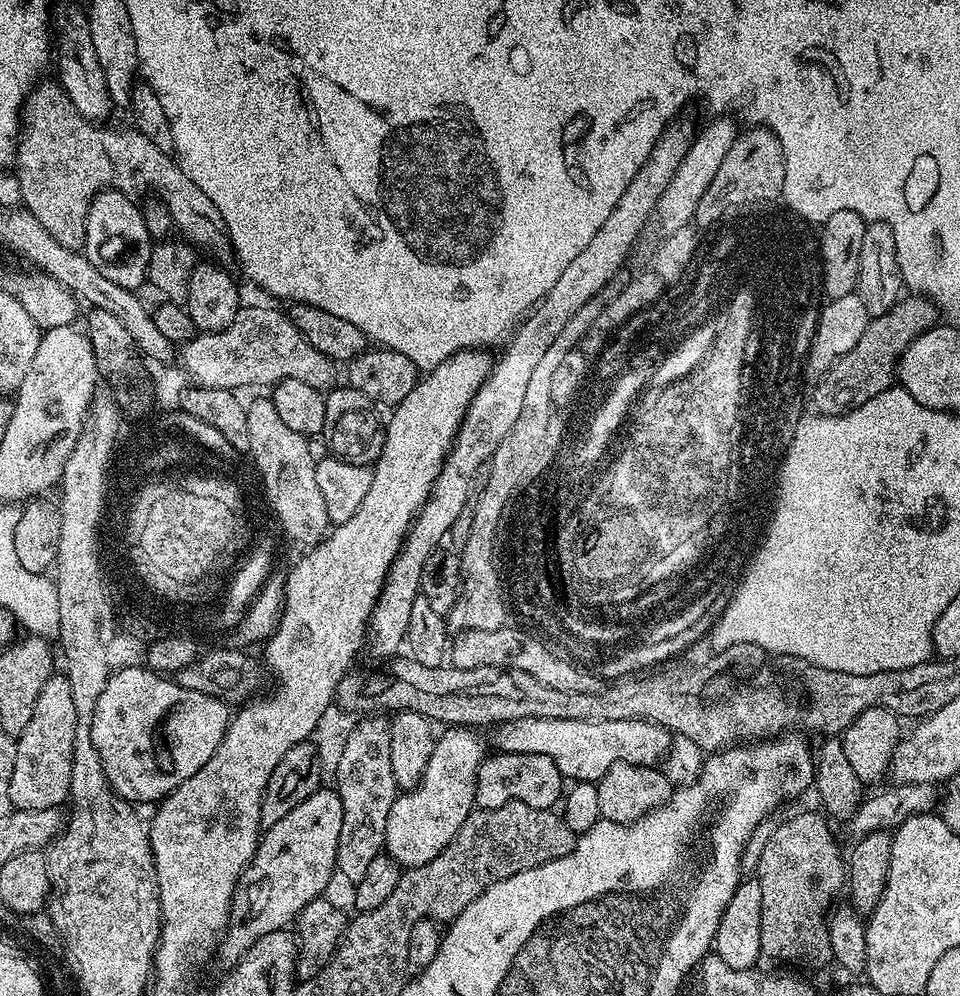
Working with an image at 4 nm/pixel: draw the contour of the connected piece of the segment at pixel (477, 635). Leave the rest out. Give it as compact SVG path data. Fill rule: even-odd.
M501 626L498 630L464 630L459 633L460 636L451 641L450 644L450 664L453 668L477 668L478 666L494 666L498 669L517 668L519 672L529 672L538 682L546 682L546 686L551 686L553 690L574 690L577 694L594 694L600 692L606 687L605 681L596 677L571 659L553 659L552 649L542 642L533 643L526 636L521 636L516 626ZM524 649L524 663L518 661L518 656Z

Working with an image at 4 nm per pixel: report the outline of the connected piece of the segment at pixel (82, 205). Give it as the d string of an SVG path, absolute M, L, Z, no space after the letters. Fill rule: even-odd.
M37 83L36 87L28 94L24 101L22 113L22 135L16 145L16 158L14 161L14 173L21 188L23 207L28 210L42 224L43 229L54 238L59 245L70 249L80 250L84 246L84 223L86 214L92 205L92 199L98 193L111 190L125 192L127 196L139 197L139 192L149 188L149 193L155 194L163 202L170 212L172 227L187 243L201 253L209 252L211 259L216 262L228 262L232 260L234 253L228 239L228 233L224 231L222 214L218 214L218 206L186 178L186 174L180 169L180 165L169 153L158 150L144 134L135 126L128 128L104 128L103 123L93 122L82 118L78 110L65 96L64 89L59 83Z

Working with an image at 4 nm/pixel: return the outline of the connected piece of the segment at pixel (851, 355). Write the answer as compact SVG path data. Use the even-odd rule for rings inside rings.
M918 294L909 297L899 299L889 308L888 313L871 317L866 326L866 334L858 338L854 350L842 354L842 358L838 358L834 366L830 366L828 373L815 381L812 404L819 415L839 416L852 412L858 406L870 402L870 398L893 387L898 376L900 355L906 350L906 346L910 346L910 342L914 342L914 338L921 336L927 328L935 328L938 324L938 310L932 301Z

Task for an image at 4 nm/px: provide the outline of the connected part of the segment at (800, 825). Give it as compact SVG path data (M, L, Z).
M800 812L777 823L754 869L754 879L762 886L760 951L772 960L789 960L800 970L824 968L833 959L824 915L846 884L846 860L832 837L833 825L817 812Z

